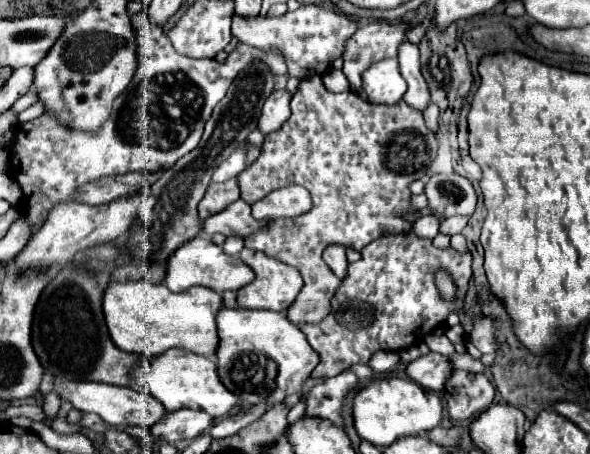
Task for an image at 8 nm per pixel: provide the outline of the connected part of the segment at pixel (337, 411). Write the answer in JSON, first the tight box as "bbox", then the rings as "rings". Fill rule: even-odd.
{"bbox":[301,371,359,429],"rings":[[[345,371],[337,377],[331,377],[307,393],[301,395],[301,401],[305,403],[305,417],[315,419],[327,419],[335,423],[339,429],[343,429],[343,403],[349,393],[359,389],[359,379],[353,371]]]}

